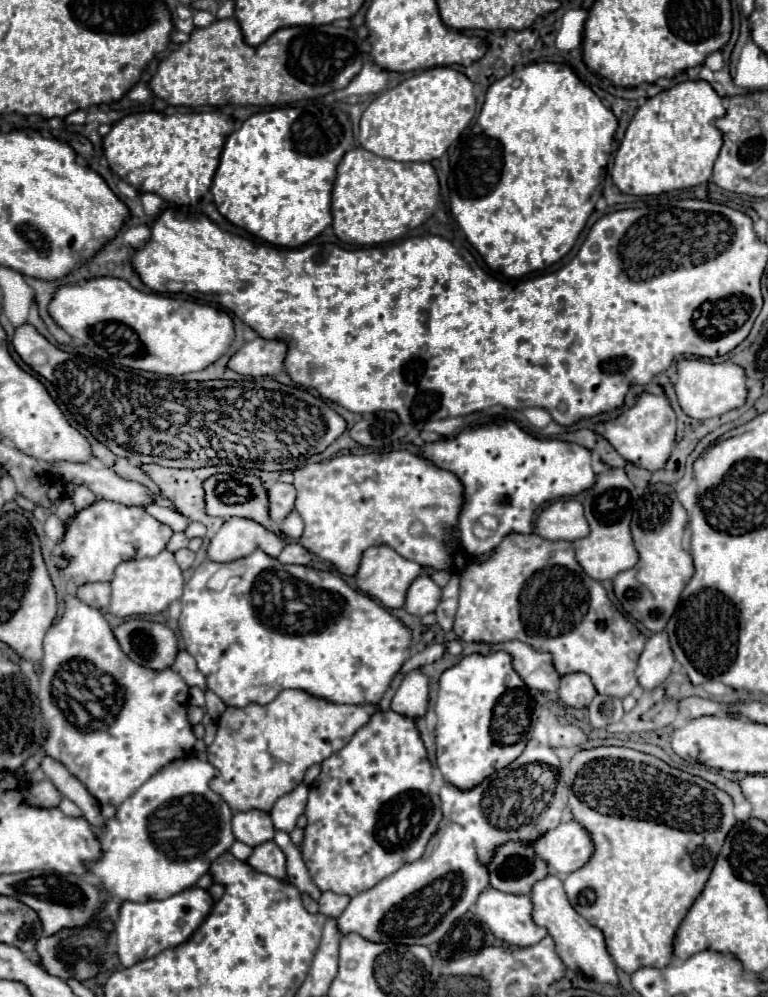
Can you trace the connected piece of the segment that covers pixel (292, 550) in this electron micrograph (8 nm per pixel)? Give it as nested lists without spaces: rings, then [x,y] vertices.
[[[288,544],[288,546],[284,546],[284,550],[282,550],[282,554],[278,556],[278,560],[280,560],[282,564],[310,564],[312,556],[310,556],[310,552],[308,552],[306,548],[302,548],[300,544]]]

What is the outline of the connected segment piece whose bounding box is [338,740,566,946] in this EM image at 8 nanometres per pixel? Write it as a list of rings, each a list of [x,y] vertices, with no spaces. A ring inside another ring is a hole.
[[[530,740],[524,752],[506,768],[488,776],[476,788],[462,792],[450,784],[444,784],[440,790],[442,800],[442,820],[438,830],[430,838],[426,852],[420,860],[404,864],[398,872],[378,882],[374,888],[360,892],[348,904],[348,908],[338,918],[338,928],[342,934],[356,932],[374,942],[396,942],[396,944],[422,944],[430,946],[440,940],[450,926],[462,918],[468,908],[476,902],[478,894],[490,886],[488,864],[496,848],[506,842],[530,844],[538,840],[544,832],[556,828],[562,822],[562,812],[566,806],[566,784],[560,776],[560,760],[550,746],[542,746],[536,740]]]

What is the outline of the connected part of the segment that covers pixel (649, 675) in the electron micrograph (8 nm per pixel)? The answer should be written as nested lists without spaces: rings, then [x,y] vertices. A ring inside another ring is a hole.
[[[666,632],[652,634],[646,640],[644,652],[638,658],[638,666],[636,666],[638,684],[646,690],[656,688],[668,678],[672,666],[674,666],[674,654],[670,650]]]

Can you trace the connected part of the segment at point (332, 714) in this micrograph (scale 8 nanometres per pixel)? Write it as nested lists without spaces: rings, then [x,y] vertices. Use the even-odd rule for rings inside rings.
[[[286,690],[280,692],[270,704],[248,704],[246,708],[232,708],[228,706],[218,720],[218,732],[214,742],[206,750],[206,760],[218,770],[218,776],[210,780],[210,788],[222,796],[222,800],[232,810],[264,810],[270,812],[274,802],[294,790],[304,772],[312,764],[320,764],[330,754],[344,748],[350,736],[370,722],[372,714],[378,712],[378,704],[334,704],[326,698],[312,696],[302,690]]]

